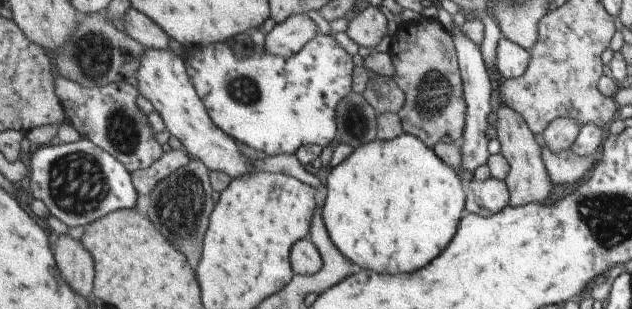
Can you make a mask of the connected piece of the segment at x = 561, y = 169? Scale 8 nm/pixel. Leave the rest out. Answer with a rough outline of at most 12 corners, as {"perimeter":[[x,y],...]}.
{"perimeter":[[544,148],[545,170],[556,186],[574,186],[597,155]]}

